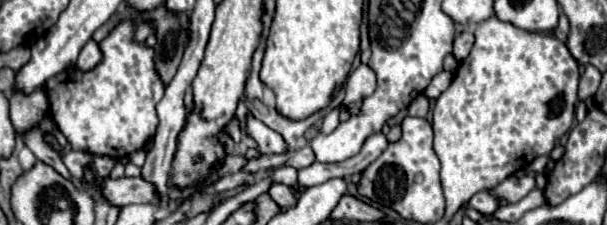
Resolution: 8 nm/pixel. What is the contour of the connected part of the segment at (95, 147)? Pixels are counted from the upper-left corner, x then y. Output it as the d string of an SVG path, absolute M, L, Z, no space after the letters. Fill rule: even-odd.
M121 22L103 42L99 42L103 52L101 64L89 72L69 68L65 70L65 76L57 74L47 82L45 94L49 98L51 120L73 150L119 160L141 150L155 134L155 106L163 98L165 86L159 76L155 76L151 48L133 42L133 34L135 26L131 22Z

